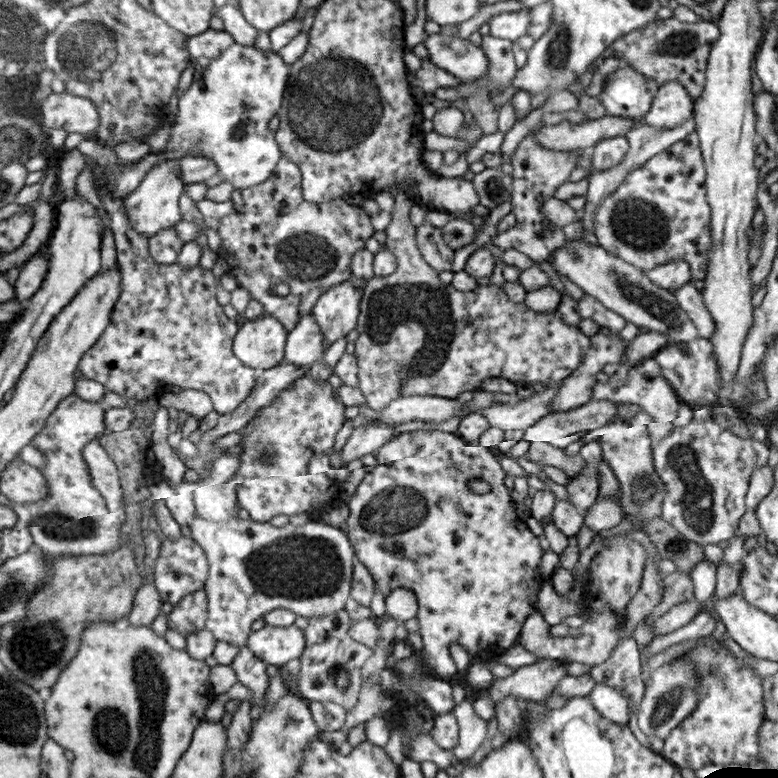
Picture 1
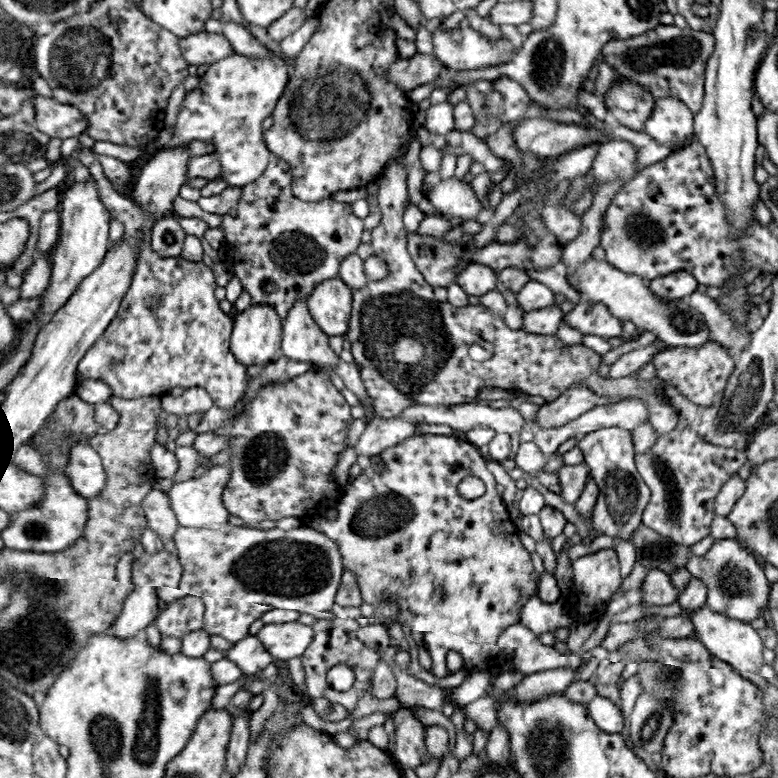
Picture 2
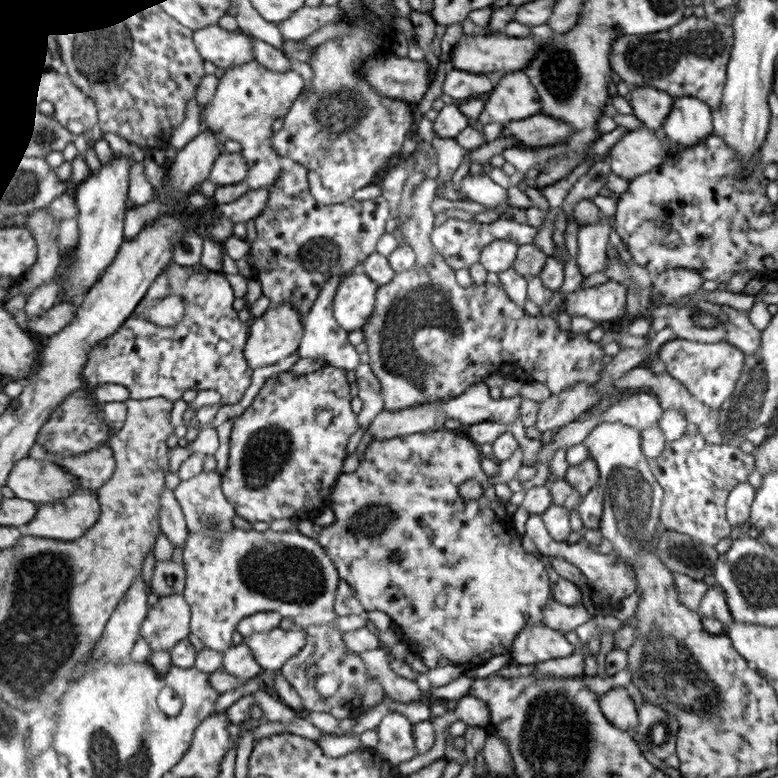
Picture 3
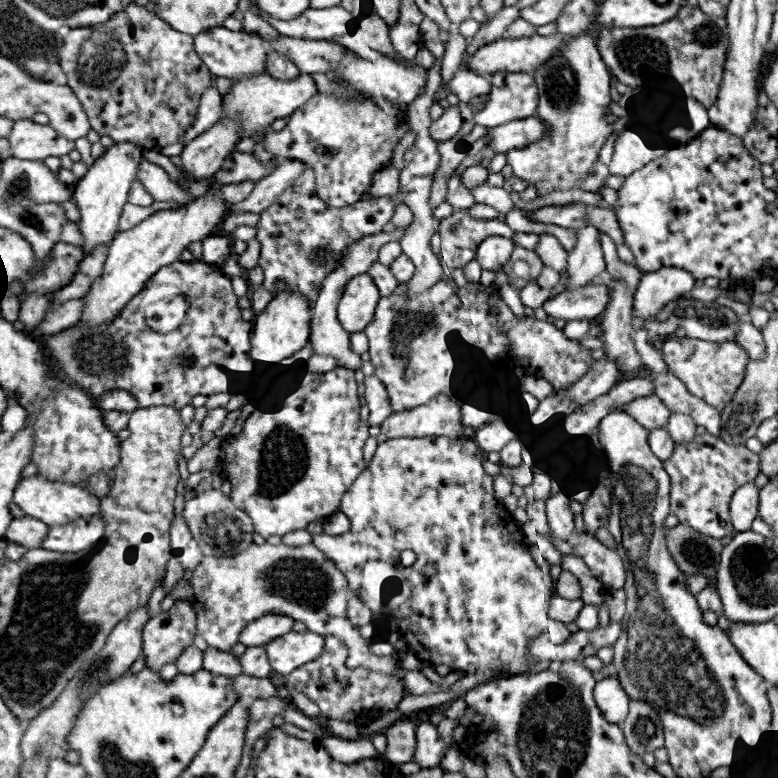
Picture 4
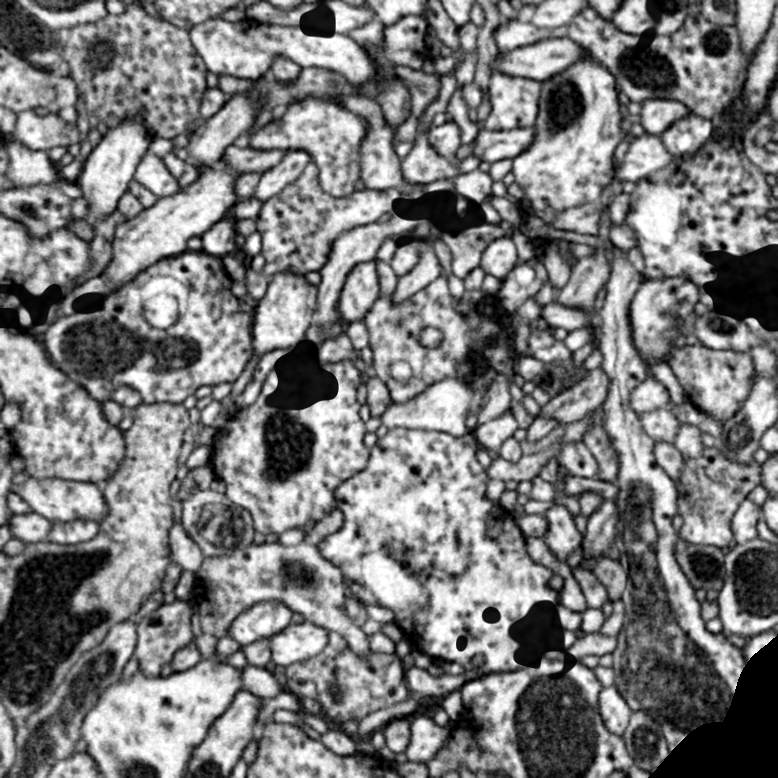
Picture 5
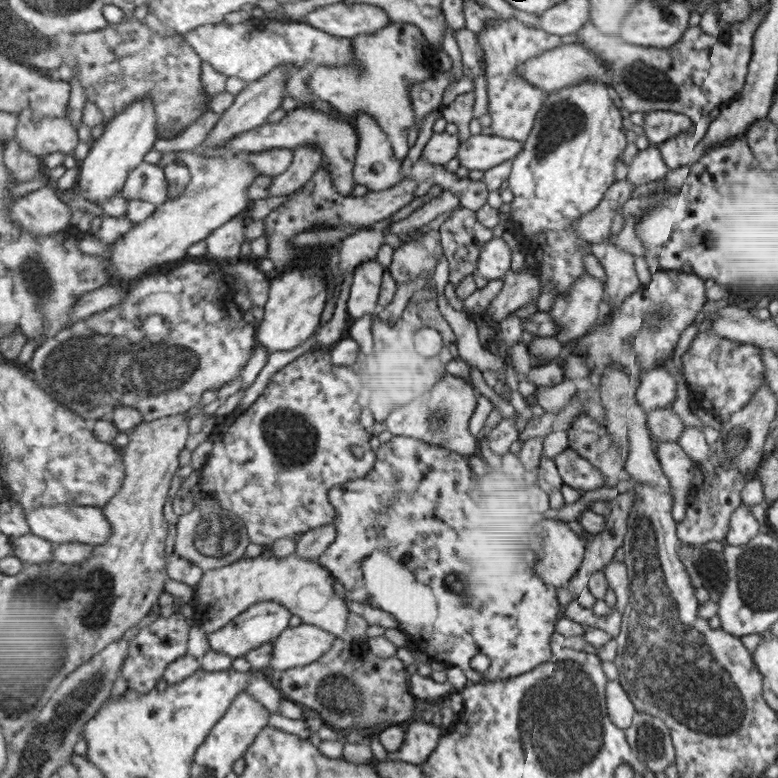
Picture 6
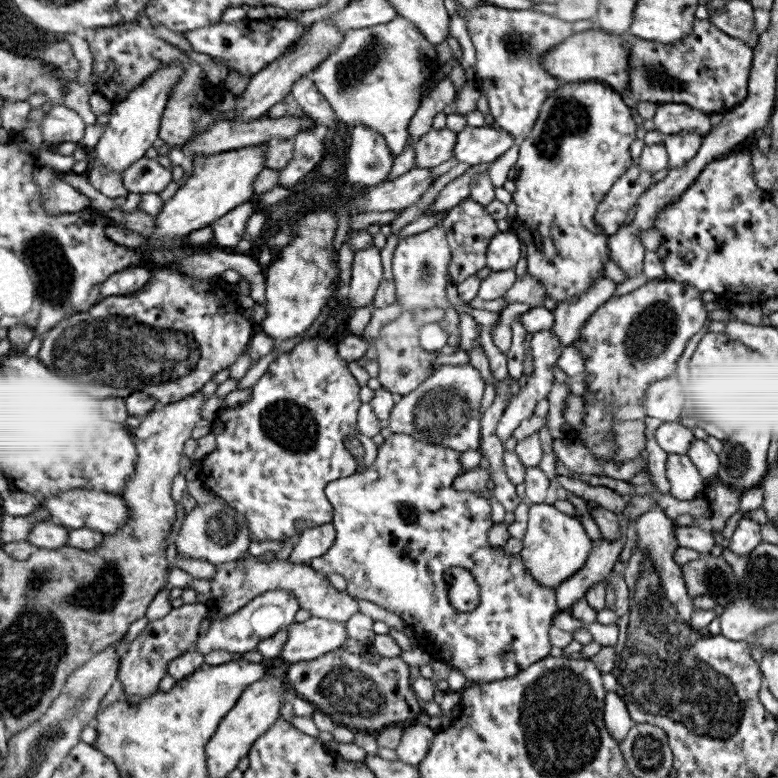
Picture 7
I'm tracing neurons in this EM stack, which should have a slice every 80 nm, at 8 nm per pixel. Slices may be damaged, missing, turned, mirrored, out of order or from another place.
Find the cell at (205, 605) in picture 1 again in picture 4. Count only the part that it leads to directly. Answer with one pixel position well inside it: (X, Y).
(169, 633)

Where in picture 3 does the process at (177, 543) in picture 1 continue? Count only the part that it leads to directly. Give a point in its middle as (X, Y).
(169, 579)

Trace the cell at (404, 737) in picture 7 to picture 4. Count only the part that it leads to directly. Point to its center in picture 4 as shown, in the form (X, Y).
(430, 746)

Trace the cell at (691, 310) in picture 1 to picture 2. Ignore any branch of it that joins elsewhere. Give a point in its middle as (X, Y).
(723, 331)

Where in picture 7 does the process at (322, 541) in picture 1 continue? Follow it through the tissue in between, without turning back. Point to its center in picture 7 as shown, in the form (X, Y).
(236, 584)

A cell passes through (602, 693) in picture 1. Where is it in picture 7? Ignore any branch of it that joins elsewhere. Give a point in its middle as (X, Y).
(616, 722)

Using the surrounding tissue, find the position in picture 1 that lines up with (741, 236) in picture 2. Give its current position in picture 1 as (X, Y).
(734, 231)

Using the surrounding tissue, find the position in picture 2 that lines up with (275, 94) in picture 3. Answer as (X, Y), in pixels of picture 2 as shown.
(263, 91)

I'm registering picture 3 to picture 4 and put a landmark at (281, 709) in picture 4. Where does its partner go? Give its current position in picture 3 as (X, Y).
(271, 705)

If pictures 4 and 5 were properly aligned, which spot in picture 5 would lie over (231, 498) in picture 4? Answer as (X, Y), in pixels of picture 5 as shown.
(229, 491)

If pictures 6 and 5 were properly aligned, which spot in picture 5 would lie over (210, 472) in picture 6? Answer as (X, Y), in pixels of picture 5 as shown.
(214, 462)

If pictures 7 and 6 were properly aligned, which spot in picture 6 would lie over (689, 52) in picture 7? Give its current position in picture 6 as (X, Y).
(685, 61)

